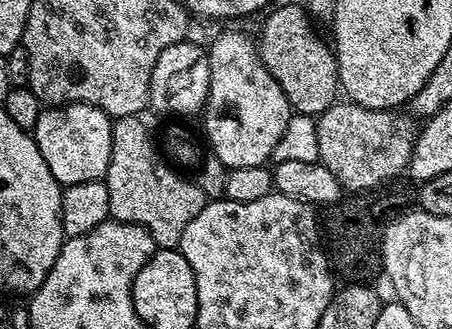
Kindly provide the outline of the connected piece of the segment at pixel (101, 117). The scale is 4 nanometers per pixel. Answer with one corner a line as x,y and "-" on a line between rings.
85,103
52,105
41,110
34,128
34,138
42,161
50,165
50,173
64,187
78,185
82,181
103,180
110,165
112,144
111,115
102,109

